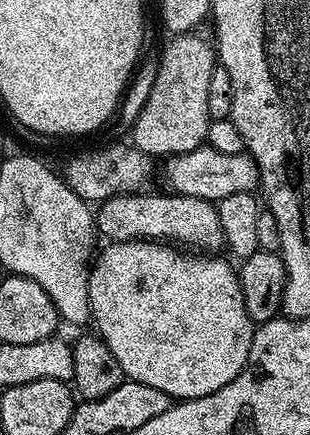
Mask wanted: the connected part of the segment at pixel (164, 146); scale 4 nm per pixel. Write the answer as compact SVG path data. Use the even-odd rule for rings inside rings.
M201 31L184 32L173 37L174 40L162 52L158 60L158 69L154 72L154 81L150 84L150 93L134 120L133 147L147 152L151 158L165 158L184 154L188 150L196 150L201 144L207 143L212 127L208 114L208 81L212 79L212 70L216 67L216 49L209 35L201 36Z

